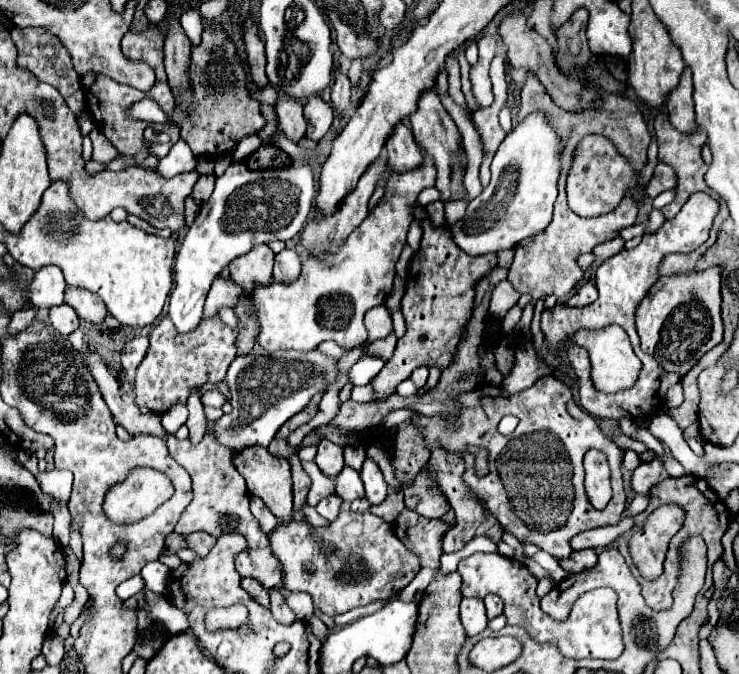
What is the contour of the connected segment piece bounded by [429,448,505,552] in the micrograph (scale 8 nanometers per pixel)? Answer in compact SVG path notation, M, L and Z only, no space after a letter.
M433 448L431 450L429 466L437 474L437 482L441 486L441 492L447 496L447 500L449 500L451 508L455 510L455 516L457 516L457 524L453 528L449 528L449 532L445 534L443 552L457 552L457 550L465 548L465 544L471 542L475 536L487 536L495 544L499 544L501 536L505 532L501 528L499 520L493 514L487 514L487 508L473 496L473 492L469 492L469 488L465 488L465 482L463 482L463 470L465 470L463 456L465 456L465 452L445 452L445 448Z

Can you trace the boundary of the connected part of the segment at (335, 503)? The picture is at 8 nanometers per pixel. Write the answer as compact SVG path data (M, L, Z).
M331 494L327 498L323 498L319 504L317 504L317 512L327 518L329 522L333 522L337 518L337 514L341 512L341 506L343 506L343 500L339 500L337 494Z

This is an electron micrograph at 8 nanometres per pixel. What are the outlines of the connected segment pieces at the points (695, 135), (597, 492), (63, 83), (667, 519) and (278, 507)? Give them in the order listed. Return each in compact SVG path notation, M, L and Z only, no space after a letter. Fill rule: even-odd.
M659 112L657 118L655 118L655 136L659 138L659 162L665 162L665 164L671 164L677 172L677 186L675 186L675 200L671 204L667 204L663 208L663 214L665 218L673 218L681 208L683 204L689 200L689 196L697 190L703 190L707 194L713 194L713 190L705 184L703 176L707 172L707 164L701 160L701 146L705 144L707 136L703 130L693 130L693 132L677 132L677 128L673 128L673 124L669 122L669 116L665 112Z
M591 449L583 460L585 471L585 492L589 496L589 502L593 508L601 510L605 508L612 496L610 481L610 468L605 454Z
M13 28L13 30L11 30L13 42L15 42L15 46L19 48L19 58L17 58L17 62L19 62L23 68L31 70L39 80L49 82L51 86L55 86L55 88L63 94L67 106L69 106L75 114L85 112L85 98L83 98L81 84L79 84L79 76L77 76L77 72L75 72L75 68L73 68L73 62L69 60L69 54L65 52L65 46L61 46L61 40L57 40L57 38L55 38L51 32L47 32L45 28L33 28L33 32L35 32L33 36L29 36L27 32L29 32L29 30L19 30L19 28Z
M674 504L657 508L645 522L643 530L629 540L631 556L643 578L657 578L663 572L667 544L684 521L684 510Z
M243 448L241 452L235 452L233 454L233 466L237 468L237 472L241 472L241 476L245 478L247 482L247 488L251 494L263 498L263 502L269 506L269 510L281 518L283 522L291 520L293 512L291 512L291 506L293 506L293 498L291 498L291 474L289 474L289 462L283 460L283 458L273 458L271 452L267 448Z

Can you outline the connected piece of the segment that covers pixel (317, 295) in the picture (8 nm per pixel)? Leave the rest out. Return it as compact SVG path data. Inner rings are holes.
M423 152L423 162L419 168L413 168L409 172L391 172L385 182L385 194L379 200L379 204L369 212L369 216L361 222L359 228L355 228L335 252L323 252L321 256L309 256L303 260L303 270L297 280L289 280L289 284L271 282L267 286L255 284L253 290L247 294L249 298L249 316L255 316L259 324L257 342L267 352L279 352L279 350L313 350L325 340L335 340L337 344L345 348L355 348L365 344L367 330L363 326L363 316L367 310L379 306L385 302L385 298L391 292L393 276L395 276L395 264L401 256L401 250L405 248L405 238L409 224L413 222L413 204L417 202L417 196L421 190L435 186L437 170L433 170L433 160L429 160L429 154Z

